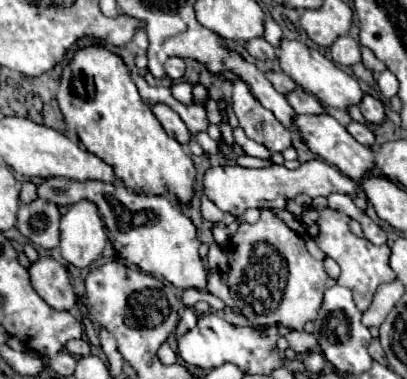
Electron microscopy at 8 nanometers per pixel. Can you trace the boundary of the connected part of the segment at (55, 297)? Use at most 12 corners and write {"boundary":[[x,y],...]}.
{"boundary":[[40,257],[32,287],[56,311],[70,311],[76,295],[62,263]]}

